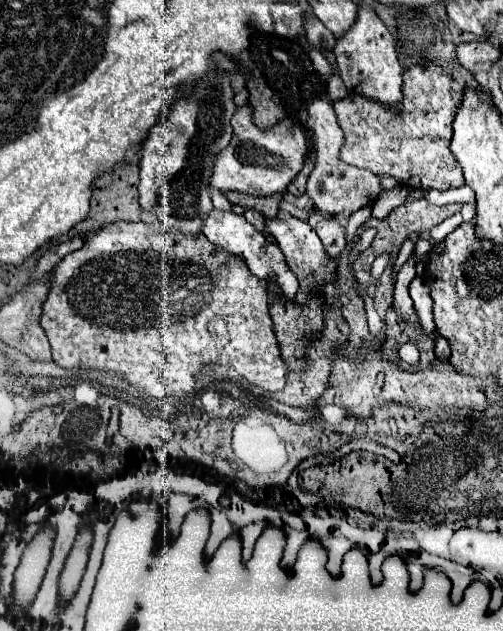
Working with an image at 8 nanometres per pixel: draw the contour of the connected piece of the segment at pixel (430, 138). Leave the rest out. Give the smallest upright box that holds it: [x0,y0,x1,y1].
[334,62,466,190]

